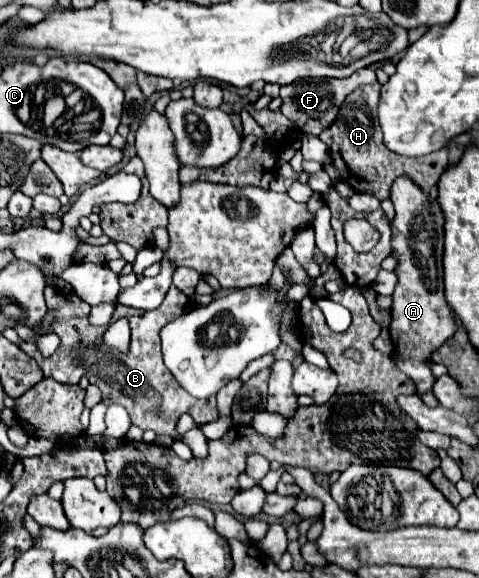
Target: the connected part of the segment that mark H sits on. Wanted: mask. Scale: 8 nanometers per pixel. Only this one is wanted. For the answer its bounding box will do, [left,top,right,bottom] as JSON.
[319,83,449,201]

